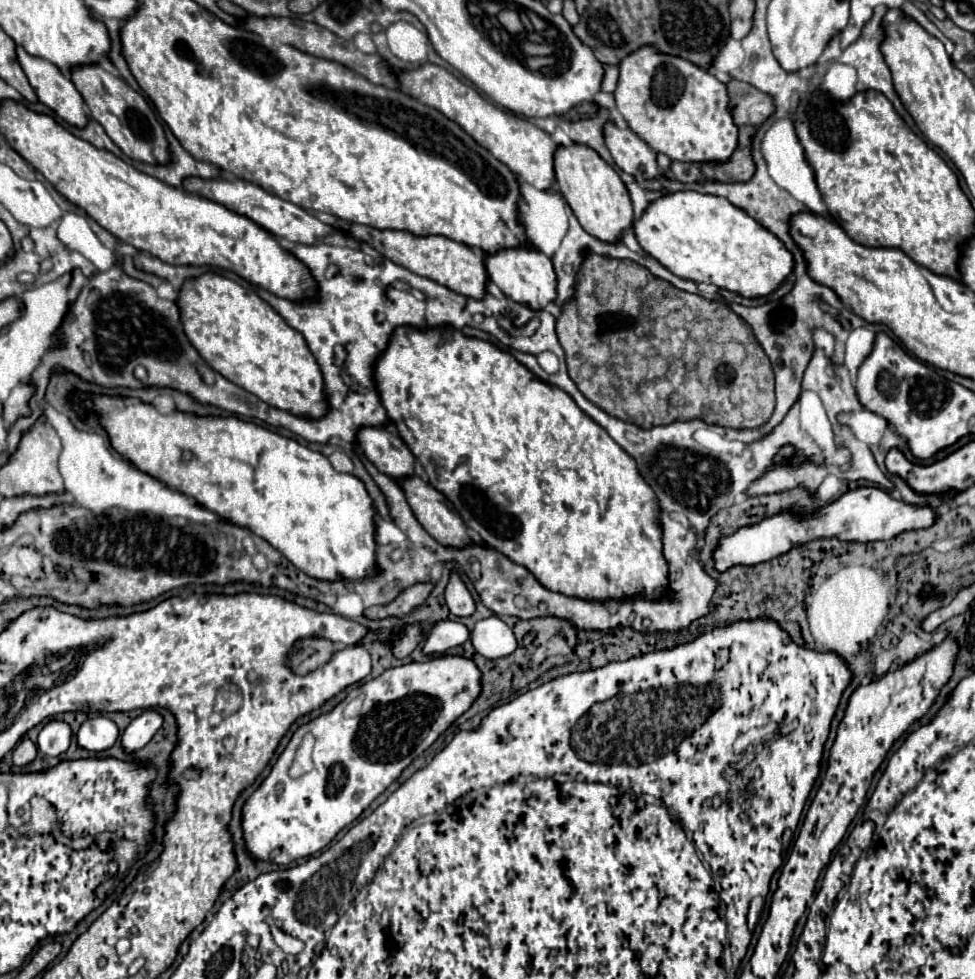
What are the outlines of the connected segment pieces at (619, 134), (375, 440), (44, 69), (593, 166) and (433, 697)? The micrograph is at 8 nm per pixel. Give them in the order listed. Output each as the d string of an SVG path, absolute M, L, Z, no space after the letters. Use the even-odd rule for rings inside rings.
M607 121L603 135L607 149L611 151L619 169L637 179L653 179L659 175L655 151L629 127L619 129L613 121Z
M361 427L357 431L357 443L379 471L401 481L403 477L413 475L415 457L403 439L389 429L393 427Z
M17 47L17 61L25 71L35 95L41 103L51 107L61 119L75 127L87 125L87 113L83 111L83 97L63 73L49 61L29 55L23 47Z
M573 143L571 147L559 145L553 155L553 165L555 181L561 195L565 195L567 205L587 233L607 243L615 243L619 241L623 231L631 229L633 205L629 199L629 191L621 177L615 173L615 169L609 167L591 147L579 143Z
M439 655L427 661L413 661L387 669L373 681L365 683L365 701L361 715L345 717L343 703L339 703L331 713L301 725L277 763L273 765L269 777L259 785L259 789L247 799L243 807L243 831L249 853L261 861L273 861L277 865L289 865L301 857L315 855L325 849L331 839L347 825L351 825L373 799L377 799L401 773L403 769L419 757L435 739L459 717L463 715L481 693L481 671L475 661L461 655ZM305 733L315 737L313 769L299 779L289 777L289 767L295 755L295 747L301 745ZM281 785L281 793L275 787Z

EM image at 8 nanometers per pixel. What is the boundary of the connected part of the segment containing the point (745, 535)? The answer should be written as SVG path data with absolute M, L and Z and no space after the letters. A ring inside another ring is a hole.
M857 487L843 493L839 499L821 507L813 515L797 517L791 511L781 511L761 519L755 525L739 527L735 533L725 535L717 541L717 547L713 551L713 563L719 573L725 573L735 565L751 567L775 559L779 555L785 555L793 547L801 547L803 543L821 537L837 537L841 541L855 541L855 543L887 541L903 531L927 529L935 523L935 519L937 515L930 507L921 508L897 501L879 487Z

